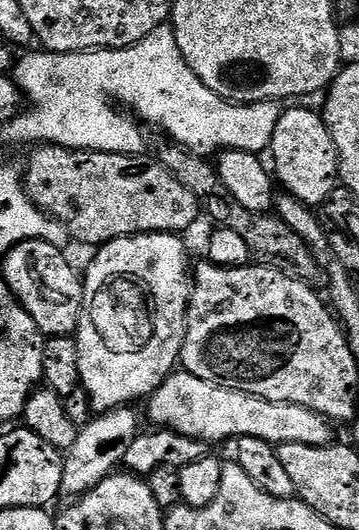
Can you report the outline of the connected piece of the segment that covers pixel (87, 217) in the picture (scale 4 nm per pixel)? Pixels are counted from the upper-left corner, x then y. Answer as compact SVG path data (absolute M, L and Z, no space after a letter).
M46 144L36 148L35 153L31 157L31 162L27 165L27 173L25 169L25 188L28 197L34 201L37 208L42 209L49 217L54 217L64 227L67 228L68 234L72 238L75 237L83 245L92 245L98 247L107 244L107 242L117 239L118 237L136 237L138 233L173 233L176 235L182 234L182 229L187 229L195 220L198 219L199 213L201 217L201 201L196 197L195 192L187 187L185 183L181 183L174 177L166 167L159 162L158 159L151 161L144 155L132 155L129 153L92 153L90 151L80 151L77 149L68 149L61 145Z

